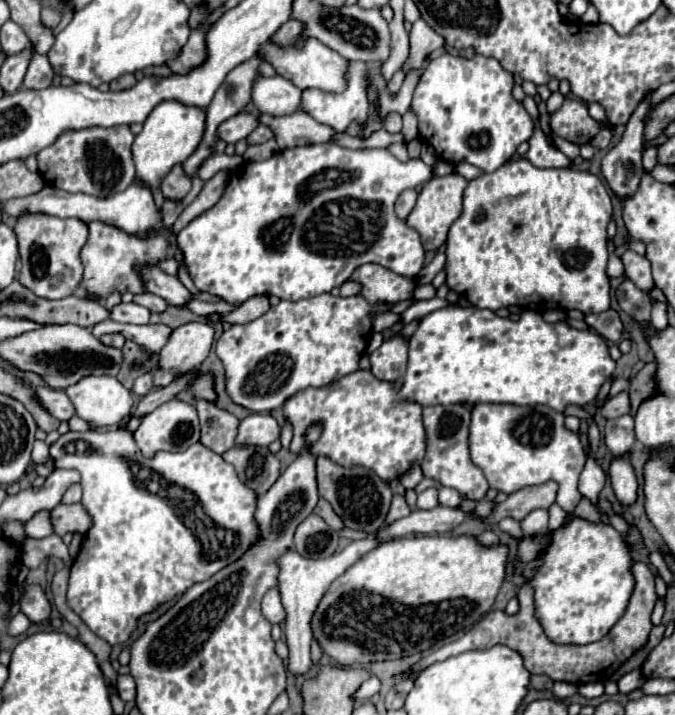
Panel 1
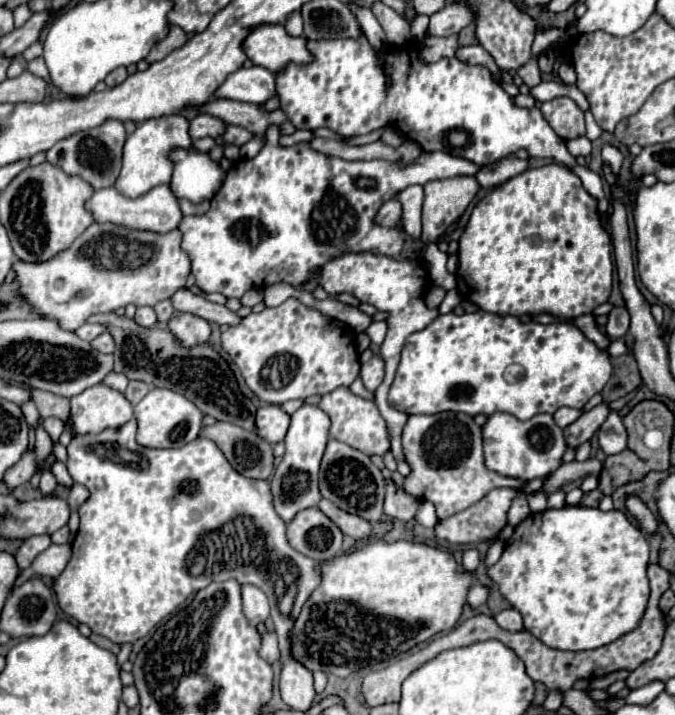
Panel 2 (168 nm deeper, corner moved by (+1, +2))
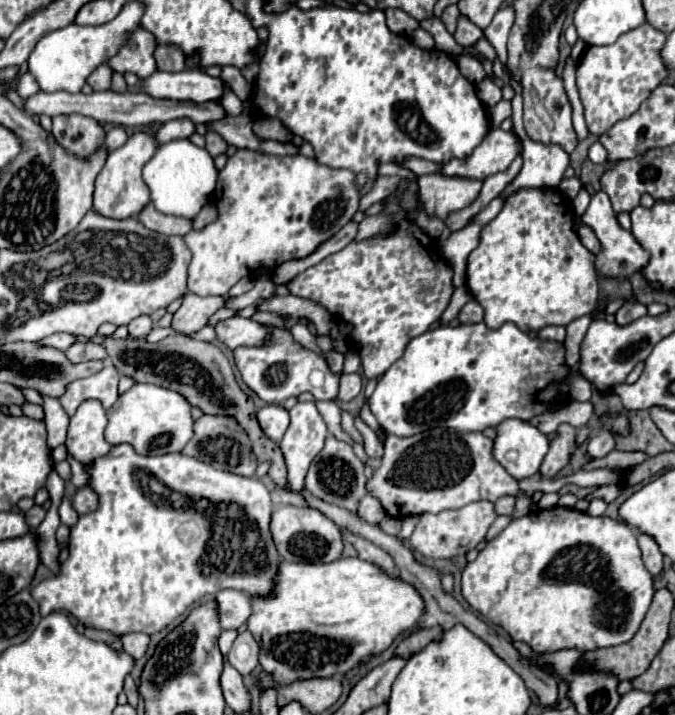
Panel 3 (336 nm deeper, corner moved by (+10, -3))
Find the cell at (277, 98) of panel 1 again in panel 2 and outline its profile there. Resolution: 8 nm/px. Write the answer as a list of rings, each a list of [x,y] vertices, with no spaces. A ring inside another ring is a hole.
[[[240,67],[226,77],[216,95],[222,99],[264,105],[276,97],[276,75],[262,67]]]

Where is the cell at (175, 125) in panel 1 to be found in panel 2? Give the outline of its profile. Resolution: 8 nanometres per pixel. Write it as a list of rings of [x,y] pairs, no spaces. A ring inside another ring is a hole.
[[[162,115],[142,121],[132,135],[128,135],[124,145],[124,163],[122,173],[116,181],[116,189],[124,193],[126,197],[140,197],[148,193],[152,187],[164,185],[170,181],[174,163],[170,159],[172,149],[190,149],[192,137],[190,137],[190,121],[184,115]]]

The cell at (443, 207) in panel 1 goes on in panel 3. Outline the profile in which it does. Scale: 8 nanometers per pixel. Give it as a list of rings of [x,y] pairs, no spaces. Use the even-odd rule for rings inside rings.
[[[425,174],[417,180],[425,212],[433,218],[445,218],[453,210],[469,206],[481,192],[483,182],[473,178]]]

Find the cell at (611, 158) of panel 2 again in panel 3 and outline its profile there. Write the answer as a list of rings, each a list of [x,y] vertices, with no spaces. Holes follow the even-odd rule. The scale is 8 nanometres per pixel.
[[[597,192],[591,202],[589,202],[589,208],[585,210],[585,214],[581,216],[583,224],[589,226],[593,230],[593,234],[597,236],[599,244],[601,244],[601,250],[595,254],[595,272],[605,276],[605,278],[611,278],[611,280],[629,280],[635,272],[641,272],[647,264],[649,264],[649,252],[641,248],[641,244],[633,238],[631,232],[623,230],[619,224],[617,224],[617,218],[615,218],[615,212],[611,208],[611,202],[609,202],[609,196],[605,192]]]

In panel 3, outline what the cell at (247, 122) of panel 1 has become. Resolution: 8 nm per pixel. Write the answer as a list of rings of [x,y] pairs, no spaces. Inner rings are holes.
[[[179,118],[179,120],[169,120],[169,122],[165,122],[165,124],[157,130],[155,138],[157,138],[159,144],[163,144],[163,142],[179,140],[179,138],[189,138],[193,132],[195,132],[195,124],[193,124],[189,118]]]

